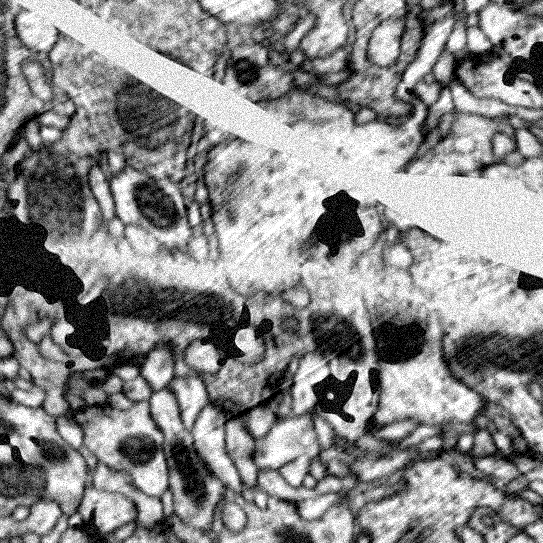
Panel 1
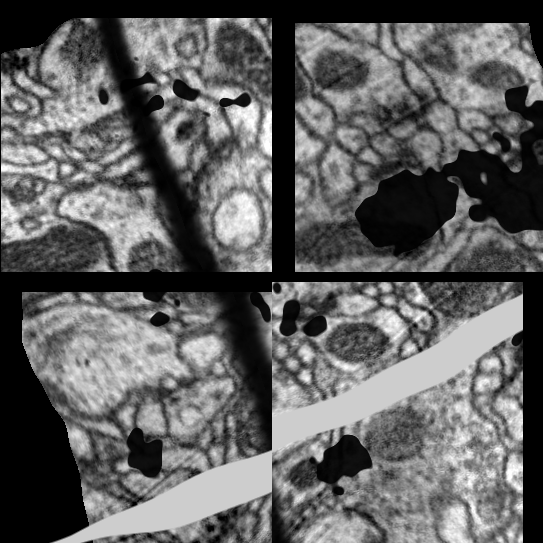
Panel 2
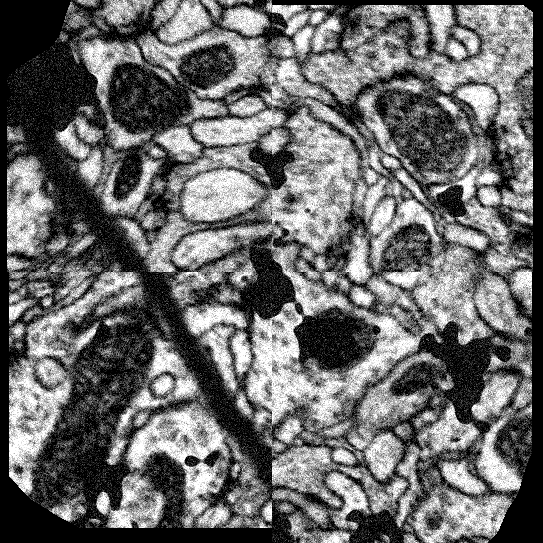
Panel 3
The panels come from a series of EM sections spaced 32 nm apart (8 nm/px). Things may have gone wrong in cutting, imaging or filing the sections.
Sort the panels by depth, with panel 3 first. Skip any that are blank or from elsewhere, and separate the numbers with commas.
3, 2, 1

